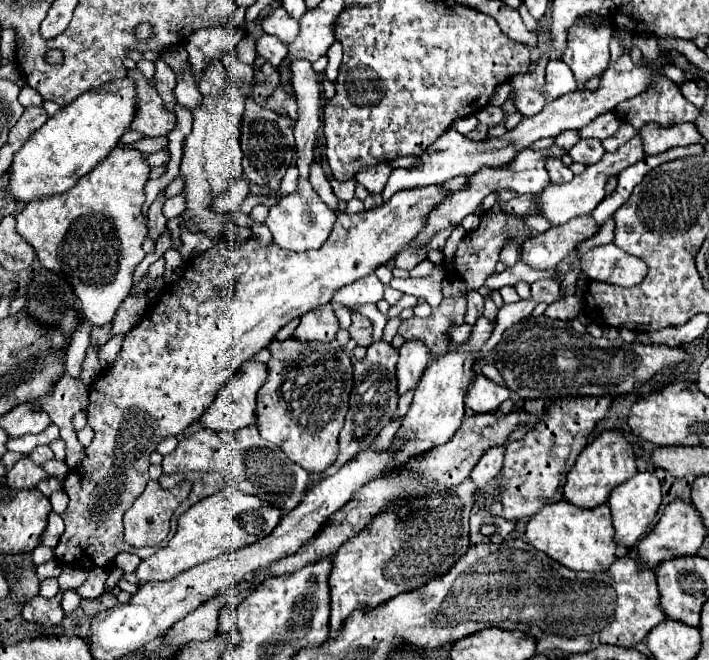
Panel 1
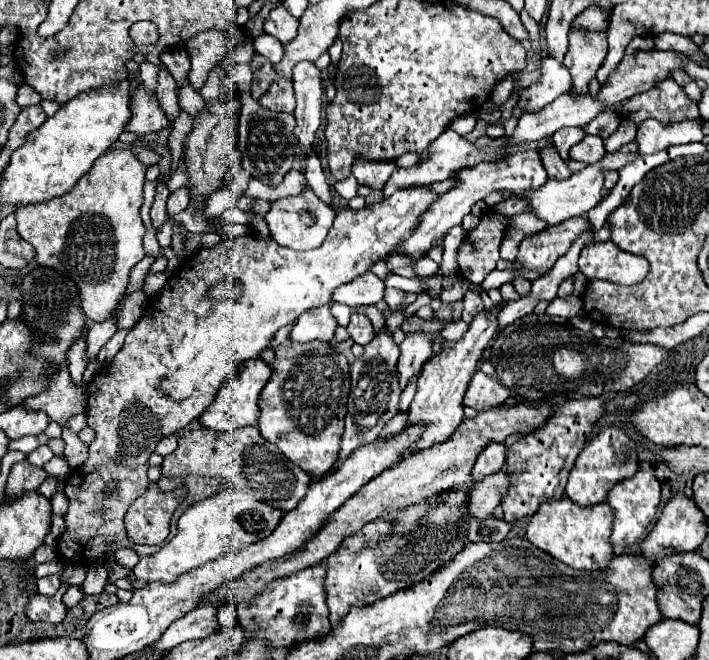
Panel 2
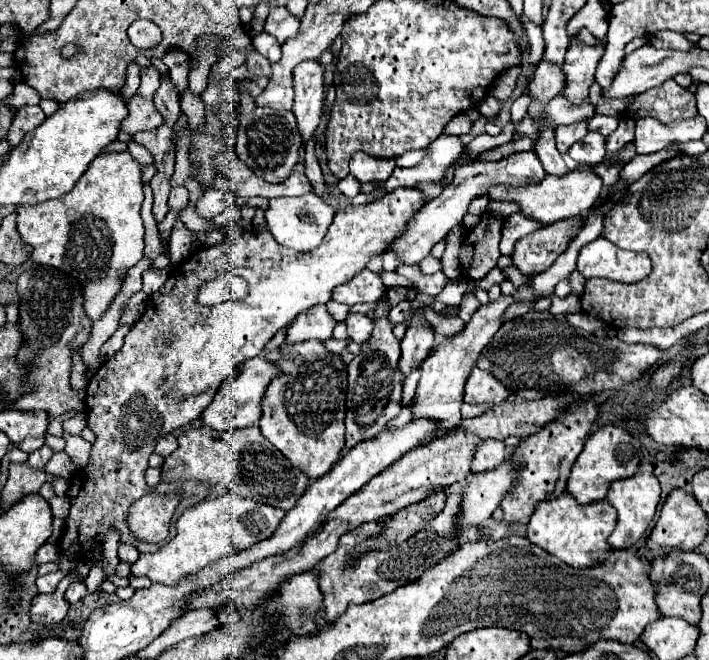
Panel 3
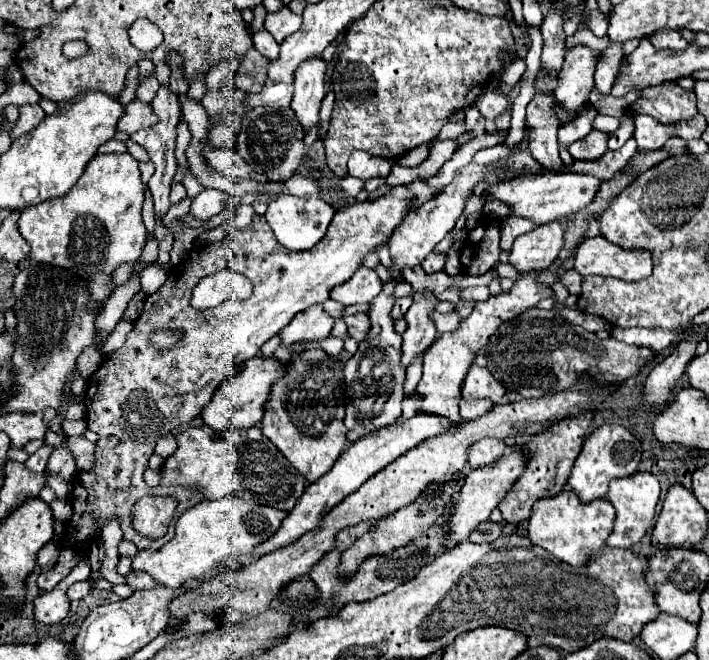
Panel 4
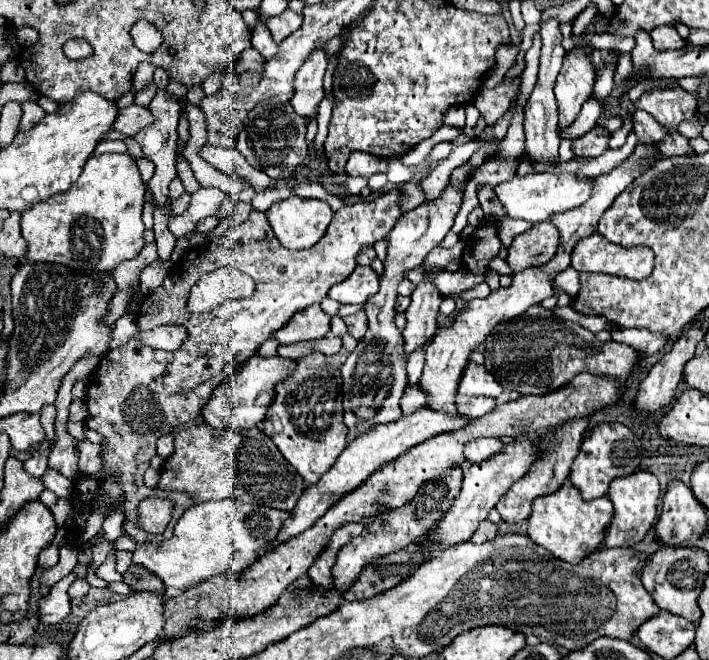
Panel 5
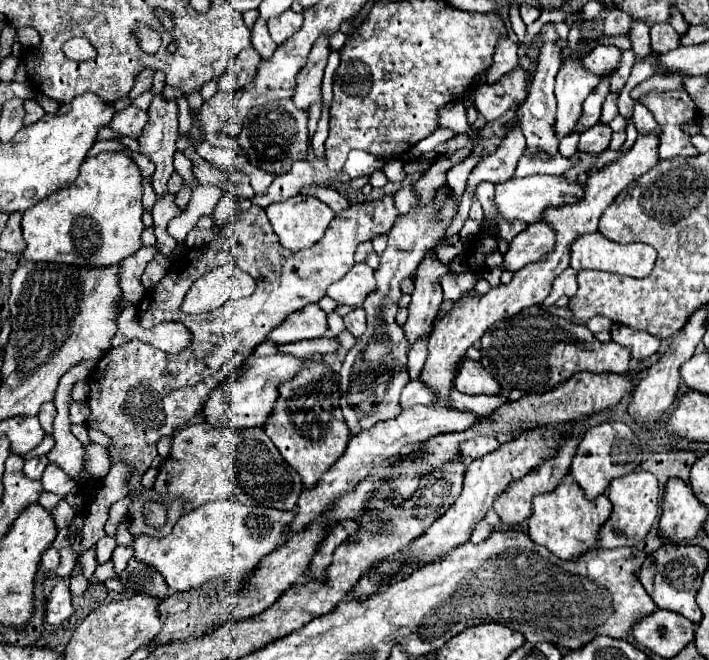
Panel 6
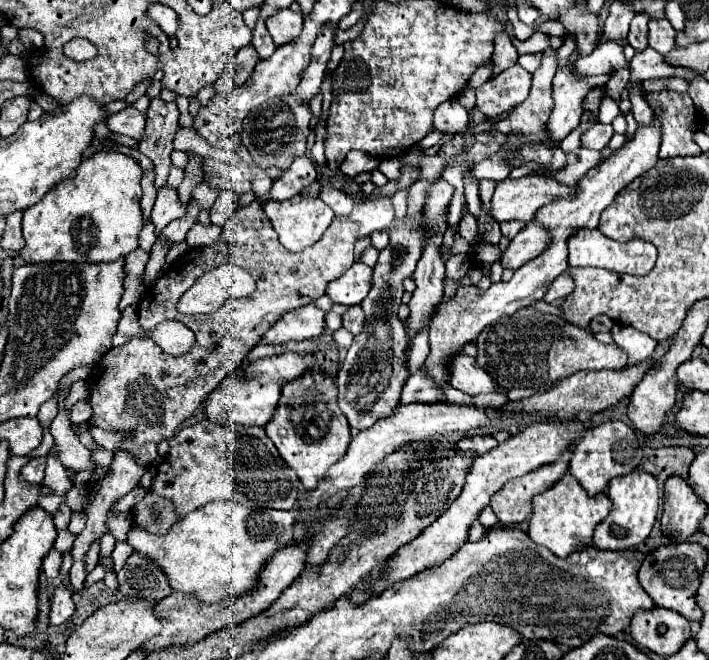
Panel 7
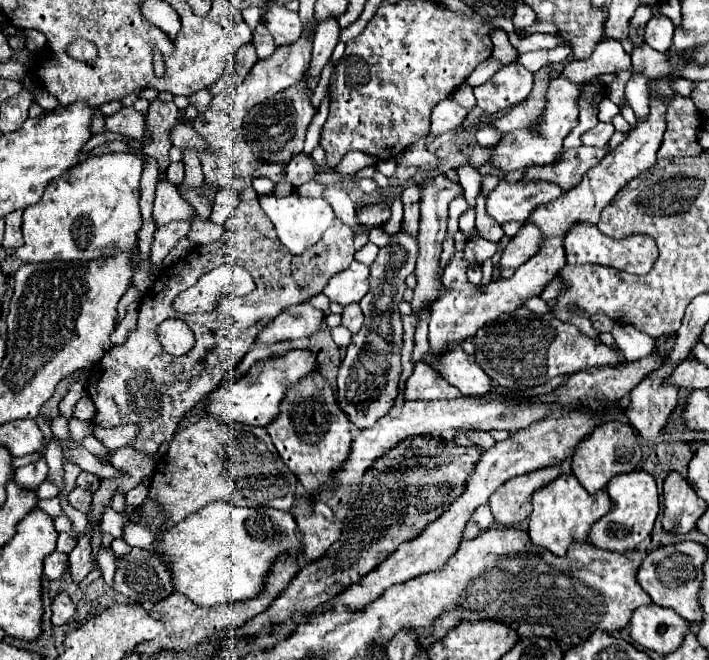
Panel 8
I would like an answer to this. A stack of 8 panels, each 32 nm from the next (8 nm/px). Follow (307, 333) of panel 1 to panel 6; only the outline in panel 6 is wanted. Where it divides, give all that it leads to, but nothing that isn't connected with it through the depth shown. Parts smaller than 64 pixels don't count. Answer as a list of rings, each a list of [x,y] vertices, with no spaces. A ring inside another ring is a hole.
[[[316,304],[304,306],[304,310],[296,310],[286,318],[276,330],[268,334],[268,340],[274,344],[300,342],[310,338],[322,338],[326,332],[326,312],[322,312]]]

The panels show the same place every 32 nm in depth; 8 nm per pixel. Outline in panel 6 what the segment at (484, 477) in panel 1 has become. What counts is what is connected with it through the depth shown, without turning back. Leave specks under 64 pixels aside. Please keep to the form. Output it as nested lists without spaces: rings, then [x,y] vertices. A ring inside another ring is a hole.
[[[472,438],[468,442],[462,442],[460,450],[464,456],[476,460],[476,458],[482,458],[484,454],[496,450],[498,446],[500,446],[500,442],[496,438]]]

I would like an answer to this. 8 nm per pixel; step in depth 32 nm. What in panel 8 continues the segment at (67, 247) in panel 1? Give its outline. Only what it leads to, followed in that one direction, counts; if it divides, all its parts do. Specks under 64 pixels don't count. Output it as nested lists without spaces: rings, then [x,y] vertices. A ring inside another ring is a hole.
[[[112,152],[86,158],[72,168],[72,174],[56,178],[52,186],[46,186],[44,198],[24,210],[24,246],[16,248],[16,256],[22,262],[36,264],[50,260],[92,260],[130,250],[142,226],[138,206],[142,166],[142,158],[132,152]]]

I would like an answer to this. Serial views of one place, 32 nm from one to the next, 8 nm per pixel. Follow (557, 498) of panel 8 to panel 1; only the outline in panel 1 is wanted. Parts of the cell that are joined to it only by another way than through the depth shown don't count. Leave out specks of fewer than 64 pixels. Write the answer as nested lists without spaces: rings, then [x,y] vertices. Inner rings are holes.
[[[568,500],[552,502],[544,506],[536,516],[532,516],[526,526],[528,544],[546,552],[550,558],[558,560],[560,564],[572,570],[586,570],[586,572],[606,572],[610,564],[616,560],[616,544],[612,536],[614,528],[608,504],[588,510],[572,506]]]

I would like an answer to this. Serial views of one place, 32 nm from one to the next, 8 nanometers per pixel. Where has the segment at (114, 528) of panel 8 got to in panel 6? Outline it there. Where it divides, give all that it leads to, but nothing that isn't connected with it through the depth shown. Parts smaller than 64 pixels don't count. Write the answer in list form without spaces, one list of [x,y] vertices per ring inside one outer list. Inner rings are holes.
[[[125,517],[118,526],[116,534],[117,545],[132,546],[132,536],[128,531],[129,519]]]

